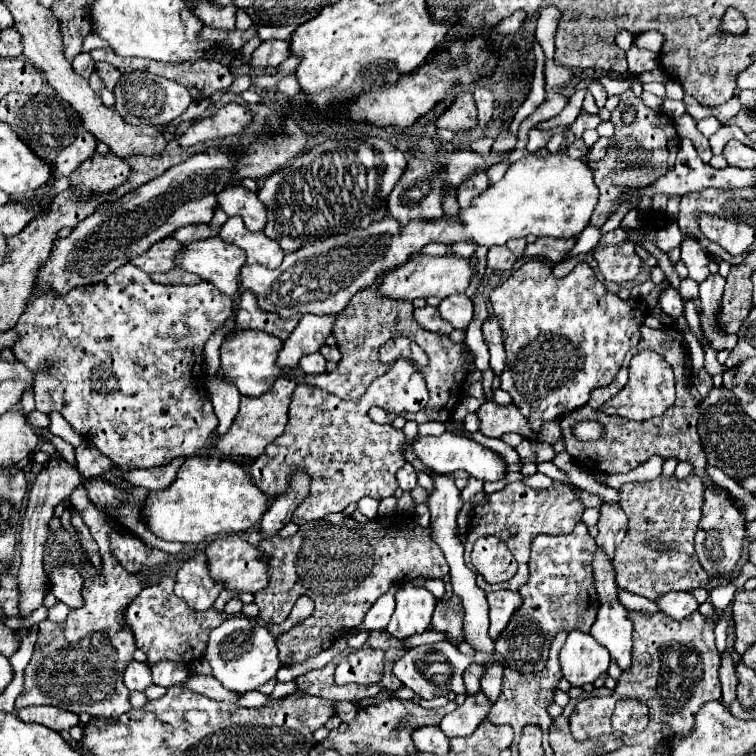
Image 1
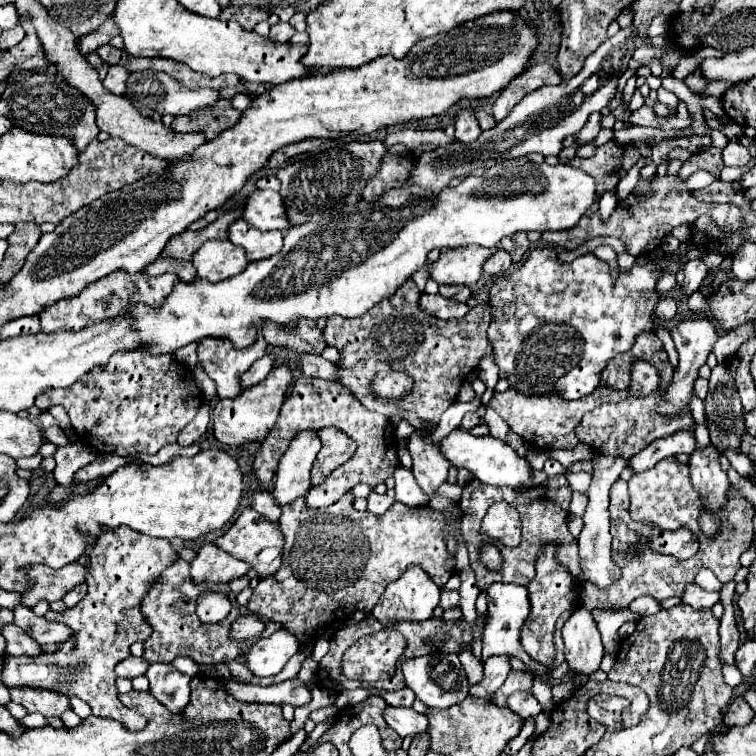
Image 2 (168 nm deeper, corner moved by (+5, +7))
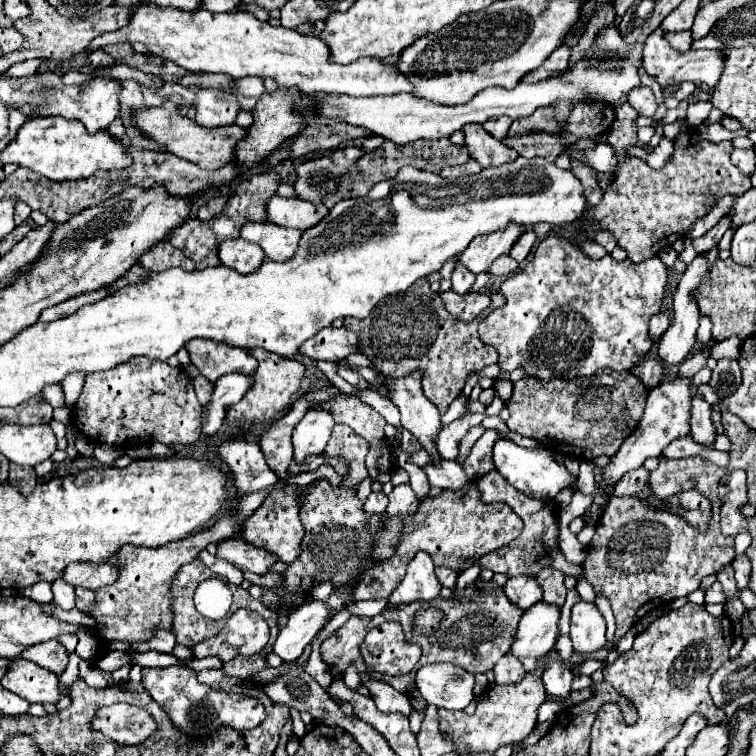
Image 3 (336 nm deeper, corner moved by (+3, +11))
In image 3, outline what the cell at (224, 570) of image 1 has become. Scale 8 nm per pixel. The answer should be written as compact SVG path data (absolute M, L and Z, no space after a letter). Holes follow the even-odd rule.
M286 485L284 489L272 491L262 501L262 505L246 519L246 525L244 525L242 533L240 533L240 539L244 543L266 549L268 553L276 555L284 563L292 563L300 553L300 539L304 535L304 527L302 527L300 519L298 519L300 493L302 491L304 491L304 487L290 487L290 485Z

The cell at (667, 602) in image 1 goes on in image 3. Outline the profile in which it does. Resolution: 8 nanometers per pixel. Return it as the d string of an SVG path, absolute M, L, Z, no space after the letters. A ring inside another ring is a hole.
M718 581L714 585L710 585L704 593L706 593L704 603L724 603L724 593L722 593L722 587Z

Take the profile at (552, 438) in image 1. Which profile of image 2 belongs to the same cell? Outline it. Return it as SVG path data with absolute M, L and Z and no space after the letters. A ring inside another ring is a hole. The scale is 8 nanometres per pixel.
M600 385L592 395L586 395L578 401L568 401L562 399L560 395L552 393L552 395L542 395L542 397L532 397L532 395L524 395L518 389L508 389L504 393L494 393L492 401L488 403L494 411L498 411L498 415L510 425L510 429L514 433L518 433L520 437L524 437L524 441L538 445L538 449L542 451L552 451L552 449L572 449L576 447L580 441L576 437L576 427L582 421L582 417L586 413L590 413L596 405L604 403L604 401L614 401L614 389Z

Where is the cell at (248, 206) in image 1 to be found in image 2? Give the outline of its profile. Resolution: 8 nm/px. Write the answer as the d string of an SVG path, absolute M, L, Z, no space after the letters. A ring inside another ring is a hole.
M254 191L246 199L244 221L248 221L260 231L270 231L270 229L286 231L292 227L286 215L282 195L276 191Z

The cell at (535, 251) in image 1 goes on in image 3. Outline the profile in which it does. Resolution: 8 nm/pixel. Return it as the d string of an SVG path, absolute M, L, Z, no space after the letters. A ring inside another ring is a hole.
M624 103L616 109L612 129L606 143L610 143L620 159L620 169L614 175L614 181L604 189L604 197L592 209L586 209L584 219L578 225L592 223L598 229L614 231L618 245L626 249L630 261L642 263L658 255L664 247L670 247L676 239L682 239L696 219L708 213L704 205L710 195L742 195L750 189L750 177L744 177L736 165L730 161L732 143L710 143L698 135L696 129L682 129L674 139L676 151L672 159L664 165L662 171L650 169L642 159L626 159L626 147L636 143L636 125L634 119L638 113Z

